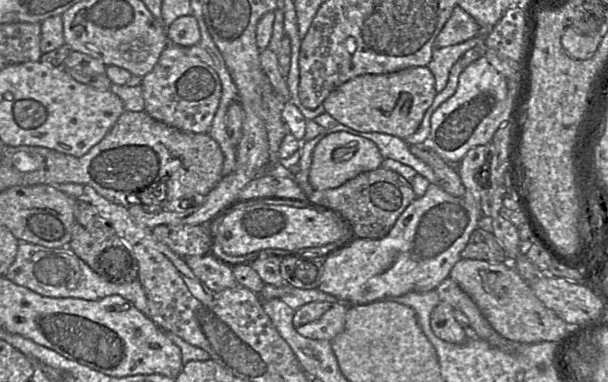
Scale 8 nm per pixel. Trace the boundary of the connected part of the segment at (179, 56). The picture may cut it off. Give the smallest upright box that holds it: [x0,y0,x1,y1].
[141,43,221,133]

